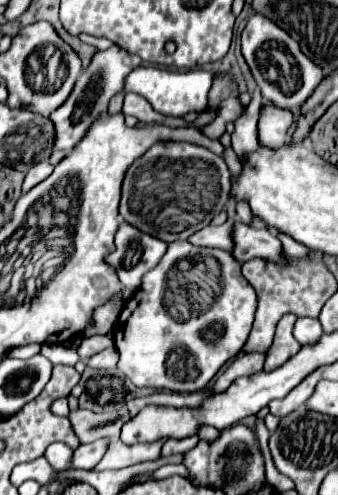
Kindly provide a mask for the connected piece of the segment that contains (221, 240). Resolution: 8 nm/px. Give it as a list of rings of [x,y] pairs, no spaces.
[[[231,200],[229,208],[227,208],[227,222],[221,226],[207,226],[203,230],[199,230],[199,234],[191,236],[191,244],[195,246],[209,246],[209,248],[221,248],[227,252],[233,252],[233,226],[235,226],[235,200]]]

